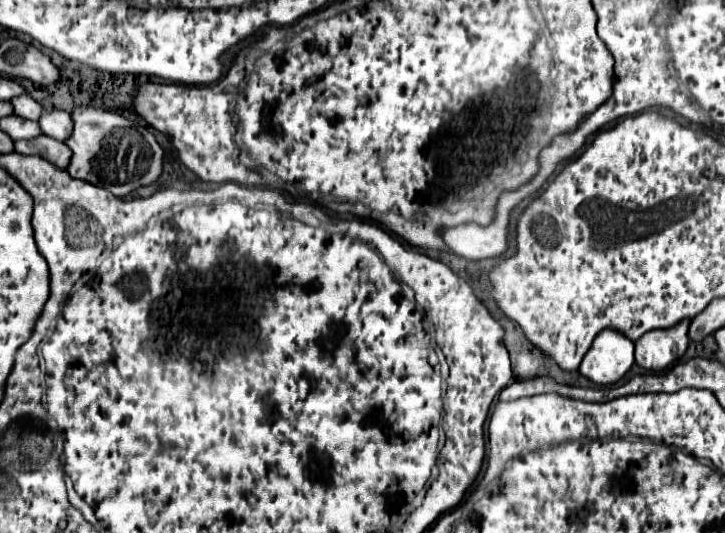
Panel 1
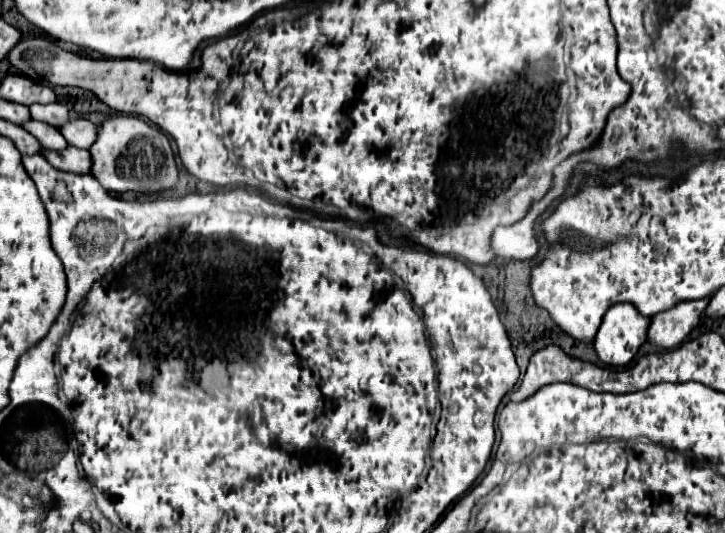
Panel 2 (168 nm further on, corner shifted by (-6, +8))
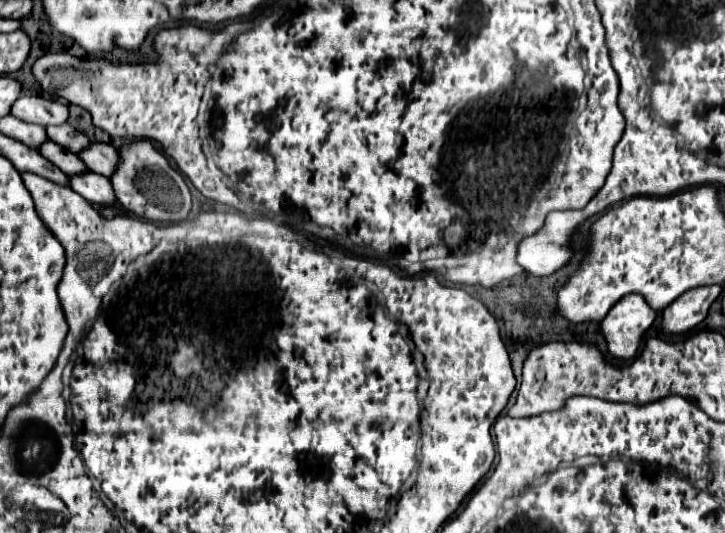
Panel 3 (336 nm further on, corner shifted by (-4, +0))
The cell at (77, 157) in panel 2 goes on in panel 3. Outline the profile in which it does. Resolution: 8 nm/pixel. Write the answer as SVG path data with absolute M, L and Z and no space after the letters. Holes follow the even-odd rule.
M87 170L85 174L69 176L69 184L77 194L81 194L91 204L113 204L115 202L115 194L113 194L109 178L101 174L93 174L91 170Z

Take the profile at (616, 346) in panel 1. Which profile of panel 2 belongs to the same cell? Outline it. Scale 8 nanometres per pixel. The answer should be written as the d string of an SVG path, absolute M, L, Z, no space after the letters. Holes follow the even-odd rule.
M615 304L603 316L603 326L595 336L599 360L609 366L625 366L633 360L639 346L647 340L651 318L639 314L631 304Z

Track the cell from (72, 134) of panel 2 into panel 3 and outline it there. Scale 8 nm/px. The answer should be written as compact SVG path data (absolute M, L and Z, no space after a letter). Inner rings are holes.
M91 142L85 150L79 150L77 156L85 162L85 166L97 174L109 176L117 166L117 150L105 142Z

